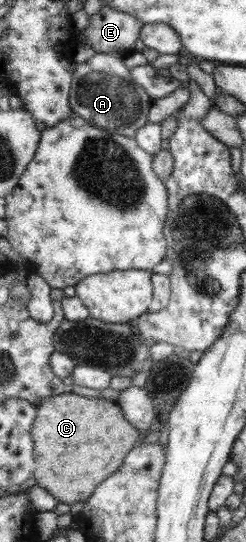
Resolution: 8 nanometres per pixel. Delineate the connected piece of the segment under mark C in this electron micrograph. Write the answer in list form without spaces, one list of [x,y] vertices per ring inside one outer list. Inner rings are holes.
[[[70,391],[45,398],[35,405],[36,419],[32,425],[31,437],[35,444],[37,467],[31,475],[35,484],[52,495],[57,502],[71,505],[86,500],[96,489],[95,485],[104,481],[124,463],[123,457],[137,445],[137,429],[123,419],[117,403],[99,398],[89,398]]]

